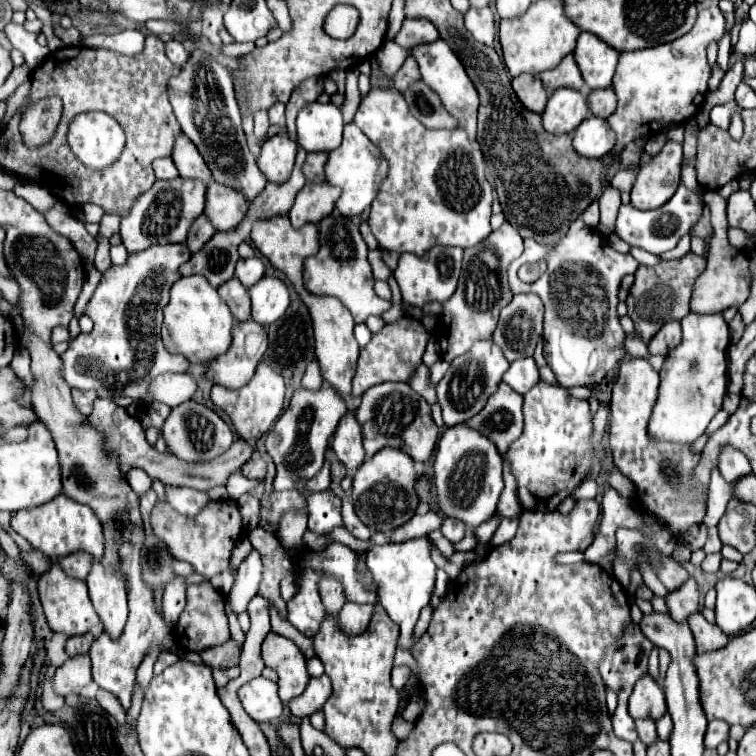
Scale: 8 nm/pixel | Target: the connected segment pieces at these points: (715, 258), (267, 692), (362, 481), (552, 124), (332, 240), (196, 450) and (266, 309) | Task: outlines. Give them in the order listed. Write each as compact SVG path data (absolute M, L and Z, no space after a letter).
M706 191L704 203L706 207L710 207L710 223L712 223L714 235L708 245L706 269L696 279L690 305L692 305L692 311L696 313L722 313L728 307L740 307L748 299L750 285L752 285L752 271L750 271L750 261L746 259L746 255L728 243L724 199L716 191Z
M256 677L250 683L246 683L240 691L238 697L246 709L246 713L258 721L274 721L282 715L282 701L278 697L278 683Z
M386 447L378 451L374 457L366 459L356 471L352 485L352 503L360 521L368 525L372 531L380 531L386 535L410 521L416 515L418 507L418 493L414 487L416 479L418 473L414 469L414 459L402 453L400 449Z
M562 87L550 95L542 119L544 119L544 129L548 129L548 133L562 135L562 133L572 133L588 115L590 107L584 93L578 89Z
M332 211L318 223L320 251L304 259L304 287L312 295L332 295L344 303L352 313L354 323L364 323L370 315L382 315L392 307L392 301L382 299L374 293L372 267L366 259L368 247L358 231L358 223L344 217L340 211Z
M186 401L174 407L162 427L162 435L166 439L170 453L184 461L212 461L214 457L226 453L234 443L234 433L228 427L228 423L220 415L216 415L212 409L196 401Z
M264 275L252 289L252 319L268 327L272 321L278 321L288 305L290 305L290 293L282 279L274 275Z

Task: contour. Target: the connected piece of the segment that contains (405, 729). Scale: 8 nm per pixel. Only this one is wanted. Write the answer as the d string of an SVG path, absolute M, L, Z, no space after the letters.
M394 717L394 723L392 723L392 733L394 733L394 737L398 739L398 741L402 741L404 737L408 737L408 733L412 731L412 723L408 723L408 721L404 721L402 717Z

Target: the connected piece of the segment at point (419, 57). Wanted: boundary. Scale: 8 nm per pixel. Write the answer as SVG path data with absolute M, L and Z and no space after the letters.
M434 41L434 43L422 43L410 49L410 55L418 61L420 73L422 73L422 81L440 97L444 109L458 119L460 129L464 129L468 133L468 139L474 141L476 139L476 111L478 111L478 93L472 85L472 81L468 79L460 59L454 55L454 51L442 41Z

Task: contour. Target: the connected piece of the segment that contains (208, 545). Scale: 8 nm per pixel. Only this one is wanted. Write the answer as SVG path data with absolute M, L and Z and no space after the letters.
M234 499L210 501L196 517L184 517L176 513L168 503L156 503L150 515L150 523L154 535L166 545L168 553L178 561L190 563L194 571L204 579L212 579L228 567L232 549L240 541L242 533L240 511Z

